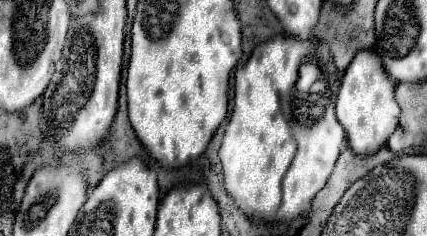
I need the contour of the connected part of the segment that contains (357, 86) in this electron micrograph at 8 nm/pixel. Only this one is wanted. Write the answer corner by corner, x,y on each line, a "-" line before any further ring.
358,51
348,65
336,99
336,117
346,131
350,149
356,155
372,155
386,145
388,137
398,127
400,107
394,101
396,81
384,71
380,57
372,51

